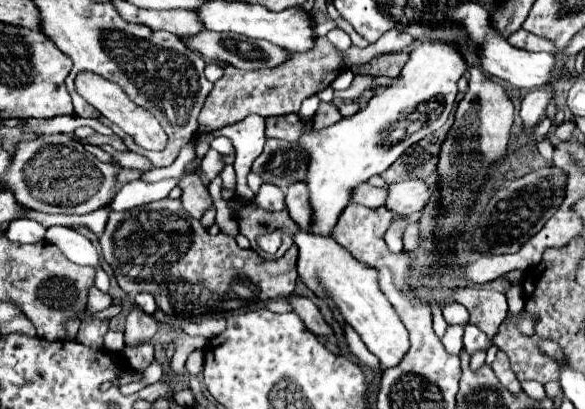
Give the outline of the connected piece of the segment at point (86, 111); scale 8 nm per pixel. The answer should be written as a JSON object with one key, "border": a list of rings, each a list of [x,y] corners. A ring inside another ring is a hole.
{"border":[[[73,93],[71,97],[73,97],[73,105],[75,105],[75,115],[97,119],[97,109],[93,105],[89,105],[85,99],[81,99],[81,95],[75,95]]]}

